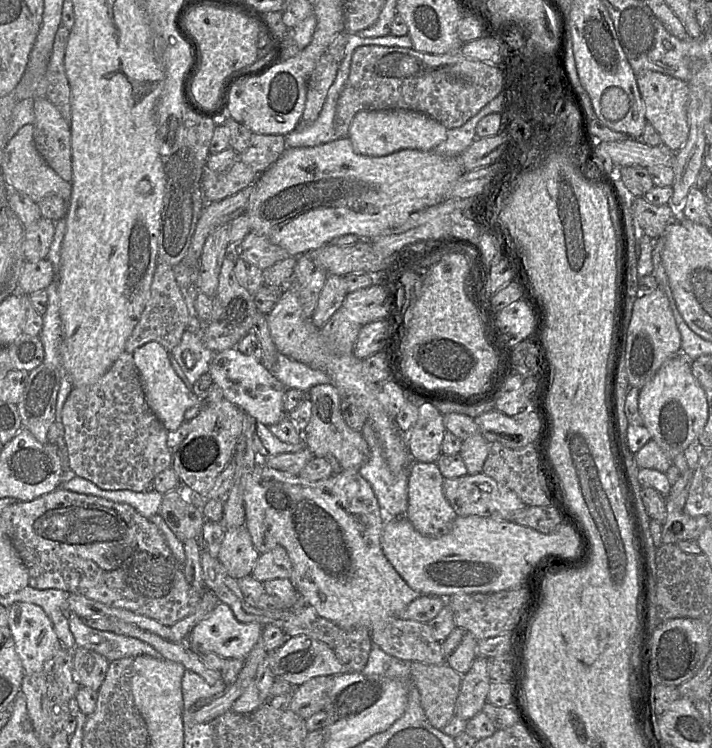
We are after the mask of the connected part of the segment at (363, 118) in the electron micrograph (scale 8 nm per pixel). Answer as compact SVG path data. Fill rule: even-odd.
M404 109L360 111L348 131L354 151L368 157L383 157L406 149L429 151L443 142L446 135L447 128L432 117Z

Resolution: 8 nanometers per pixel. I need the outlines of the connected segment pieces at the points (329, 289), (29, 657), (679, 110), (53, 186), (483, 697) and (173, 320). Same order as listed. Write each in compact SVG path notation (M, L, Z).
M329 275L310 318L314 326L321 328L341 307L347 294L344 276Z
M15 602L6 608L9 629L25 674L51 672L51 662L64 647L53 629L49 617L40 606L29 602Z
M645 70L637 75L638 89L645 106L645 117L660 135L663 145L678 151L686 143L689 134L687 102L688 82L660 72Z
M27 124L20 128L7 143L2 161L2 177L9 190L16 190L38 203L49 195L58 195L68 203L72 187L45 162L38 153L33 139L34 126Z
M477 657L470 670L463 675L455 716L469 720L480 713L487 702L490 685L488 658Z
M158 264L154 272L150 295L145 309L138 324L128 338L124 350L133 354L142 345L155 341L170 352L180 343L183 334L187 331L190 318L190 312L175 279L173 268L165 264Z

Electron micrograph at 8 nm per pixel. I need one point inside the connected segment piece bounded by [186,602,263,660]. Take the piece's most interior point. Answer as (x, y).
(220, 632)

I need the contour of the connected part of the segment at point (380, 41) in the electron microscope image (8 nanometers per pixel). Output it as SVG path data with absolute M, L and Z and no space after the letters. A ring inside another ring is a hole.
M348 33L348 39L345 47L345 54L342 61L339 64L337 74L333 84L330 86L325 102L322 109L316 118L316 120L309 124L298 123L297 127L293 132L287 134L285 137L285 143L287 147L297 148L297 147L313 147L321 144L325 144L336 140L336 134L333 128L333 120L335 116L336 102L339 97L341 90L343 89L350 72L350 65L352 54L356 48L365 45L381 45L388 47L401 47L401 48L412 48L411 38L407 35L404 36L393 36L391 34L376 37L376 38L365 38L356 33Z

